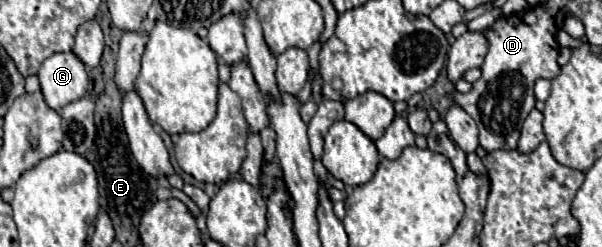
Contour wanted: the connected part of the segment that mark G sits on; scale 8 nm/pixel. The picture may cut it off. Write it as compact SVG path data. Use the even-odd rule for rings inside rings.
M55 52L41 64L37 76L45 102L53 110L61 110L65 104L83 98L89 88L87 68L73 52Z

